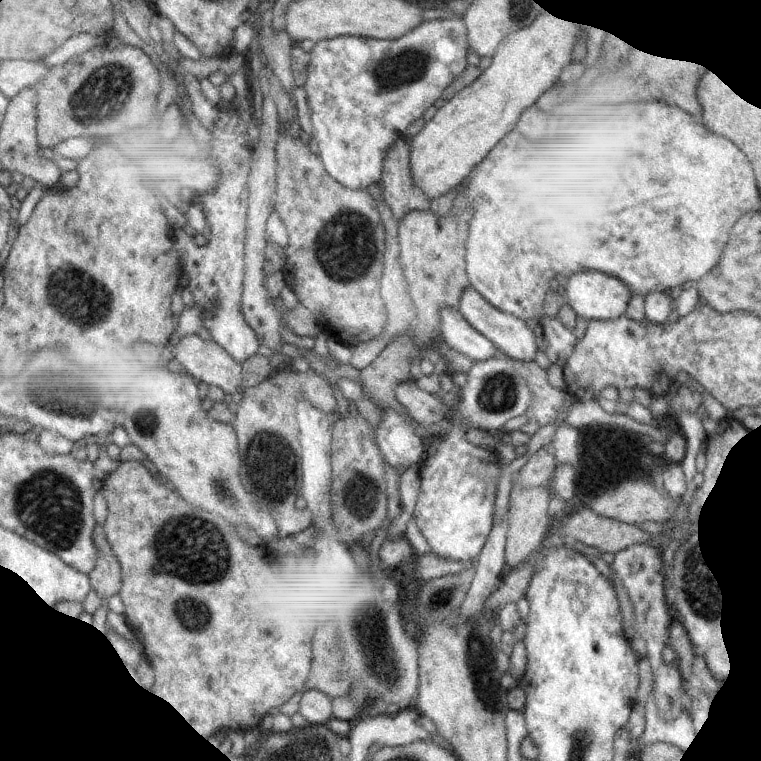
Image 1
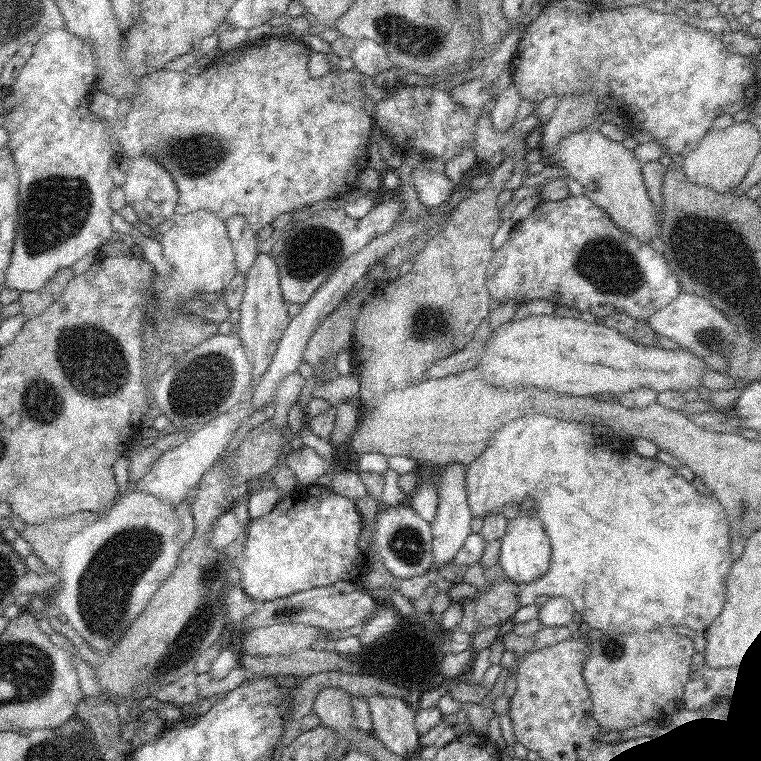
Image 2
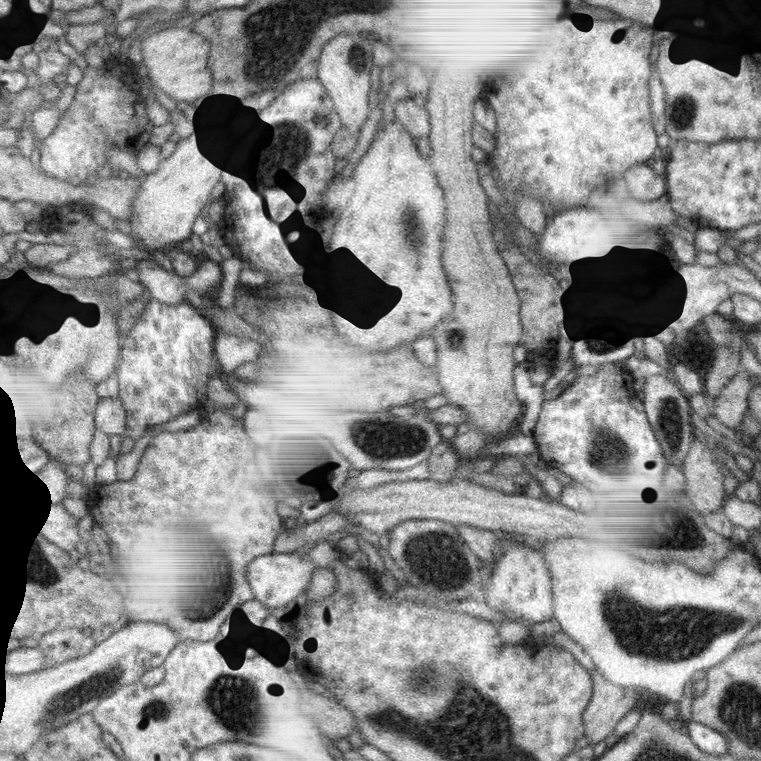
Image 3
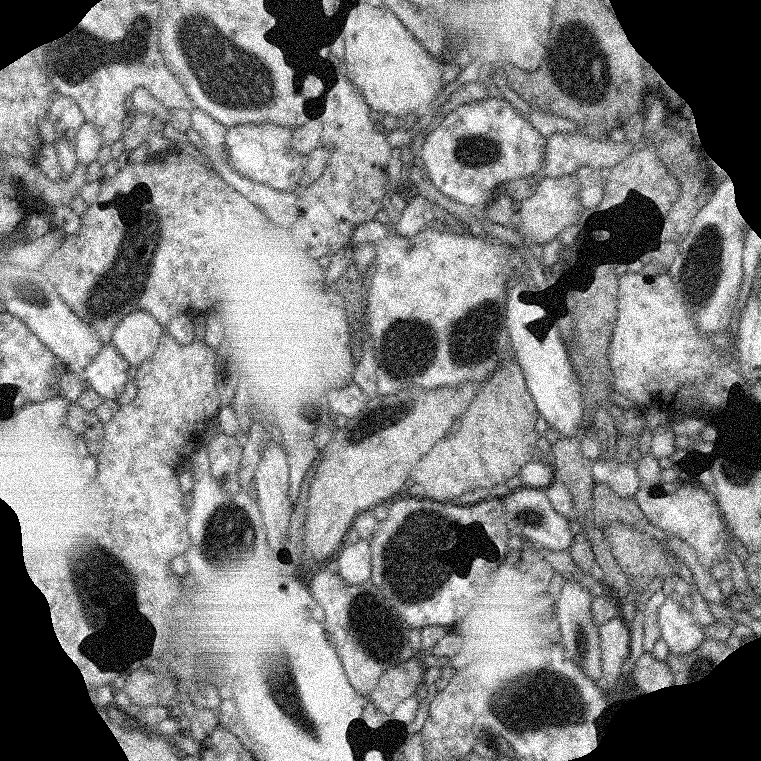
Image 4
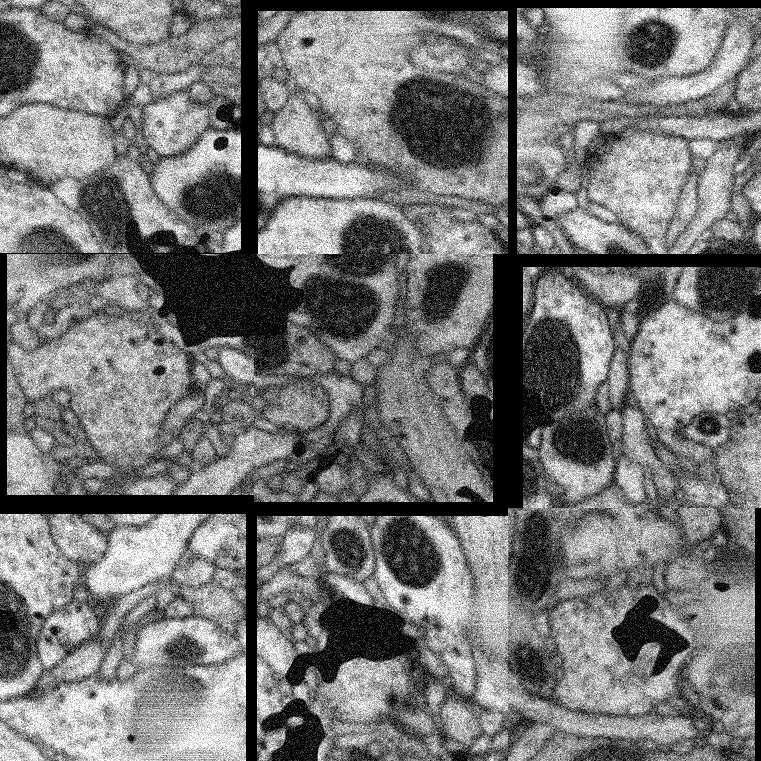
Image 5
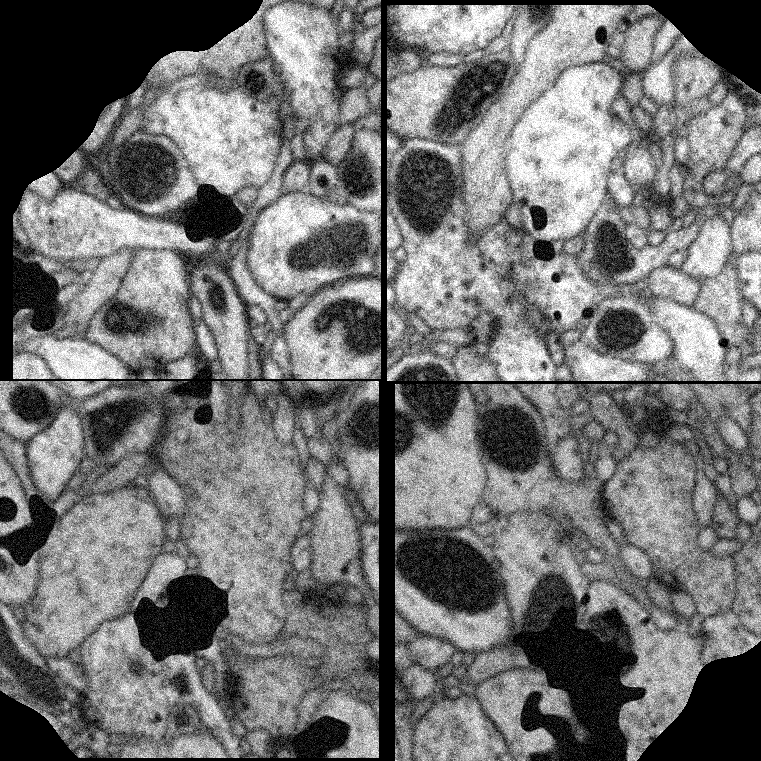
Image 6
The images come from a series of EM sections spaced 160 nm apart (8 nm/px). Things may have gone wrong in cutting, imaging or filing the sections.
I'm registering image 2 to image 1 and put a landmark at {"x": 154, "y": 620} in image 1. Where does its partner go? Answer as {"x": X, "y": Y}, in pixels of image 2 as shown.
{"x": 15, "y": 371}

